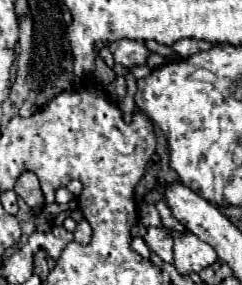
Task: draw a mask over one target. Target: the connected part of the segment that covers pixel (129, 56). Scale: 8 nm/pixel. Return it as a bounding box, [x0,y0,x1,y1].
[109,39,149,67]

